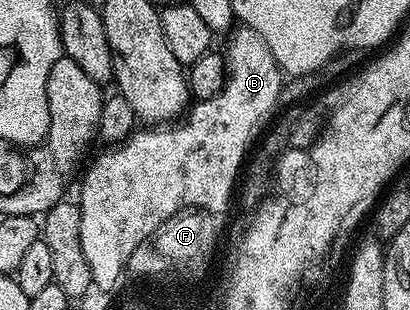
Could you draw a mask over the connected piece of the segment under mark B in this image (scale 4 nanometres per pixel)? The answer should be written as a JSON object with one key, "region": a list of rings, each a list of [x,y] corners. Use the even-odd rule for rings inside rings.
{"region":[[[233,27],[227,40],[226,79],[218,94],[205,100],[196,100],[171,126],[144,126],[133,131],[119,144],[105,147],[105,152],[92,165],[89,163],[83,169],[84,181],[80,184],[78,199],[80,241],[82,254],[86,254],[86,266],[90,266],[92,283],[97,289],[112,284],[128,252],[181,204],[203,204],[208,208],[222,209],[225,202],[233,203],[238,177],[261,131],[260,123],[277,110],[286,76],[281,72],[274,54],[270,54],[270,46],[262,42],[253,28]]]}

